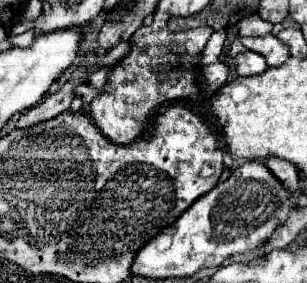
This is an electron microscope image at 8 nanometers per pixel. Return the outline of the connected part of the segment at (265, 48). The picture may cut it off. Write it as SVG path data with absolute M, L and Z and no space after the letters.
M267 34L267 36L255 36L255 38L239 38L241 44L247 48L247 50L255 50L257 54L265 56L267 64L269 66L281 66L287 62L287 58L291 56L289 48L273 34Z

